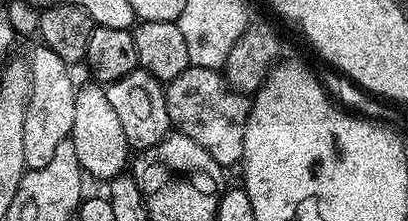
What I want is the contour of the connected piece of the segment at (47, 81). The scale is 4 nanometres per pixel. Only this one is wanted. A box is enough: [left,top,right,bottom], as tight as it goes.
[24,45,77,171]

